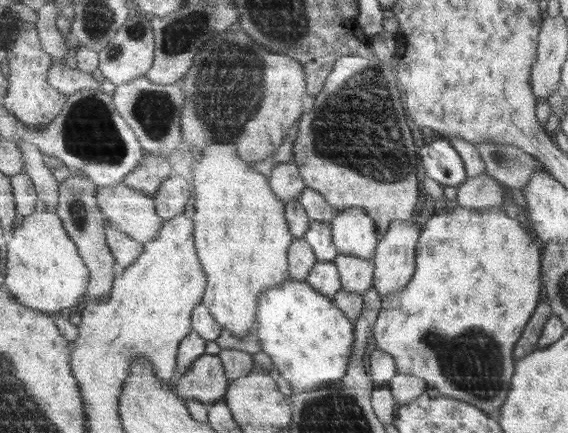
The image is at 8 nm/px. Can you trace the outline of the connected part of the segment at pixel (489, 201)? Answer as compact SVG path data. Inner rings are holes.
M489 174L467 178L457 188L457 202L463 207L476 210L503 205L505 201L505 187Z

